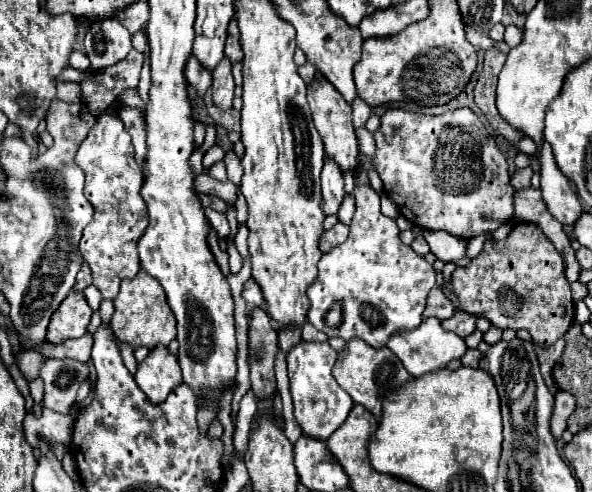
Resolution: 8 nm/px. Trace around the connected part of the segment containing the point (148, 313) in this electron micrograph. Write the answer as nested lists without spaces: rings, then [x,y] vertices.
[[[139,270],[135,278],[127,278],[121,282],[119,296],[113,300],[113,304],[115,312],[111,316],[111,328],[117,340],[129,344],[133,350],[137,350],[139,346],[145,346],[149,350],[153,350],[157,344],[167,346],[177,336],[177,322],[167,304],[163,286],[145,270]]]

